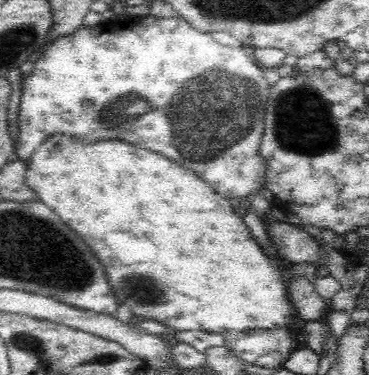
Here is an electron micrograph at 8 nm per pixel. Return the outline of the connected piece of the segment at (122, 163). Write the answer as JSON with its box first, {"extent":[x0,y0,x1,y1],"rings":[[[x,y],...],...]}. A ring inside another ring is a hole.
{"extent":[25,138,297,335],"rings":[[[50,138],[50,142],[46,142],[46,146],[38,147],[38,152],[34,154],[32,160],[25,161],[26,184],[37,193],[37,200],[54,208],[54,212],[62,218],[62,222],[66,222],[74,232],[78,232],[78,236],[98,256],[98,260],[102,262],[102,266],[106,270],[106,279],[114,291],[118,305],[130,309],[133,321],[147,319],[158,321],[167,328],[174,328],[178,332],[204,330],[222,335],[233,331],[241,335],[247,331],[253,331],[254,328],[264,331],[275,331],[276,328],[290,329],[296,324],[297,315],[288,294],[286,278],[280,274],[278,268],[274,268],[272,259],[250,236],[250,230],[244,226],[243,219],[236,217],[234,220],[228,220],[228,216],[234,214],[234,206],[230,204],[230,201],[222,198],[220,194],[216,194],[194,171],[188,170],[176,162],[170,162],[160,153],[150,152],[147,148],[144,150],[139,146],[128,146],[126,142],[94,142],[94,144],[88,144],[88,154],[86,154],[86,146],[84,148],[80,148],[80,144],[58,146],[56,142],[58,140]]]}

